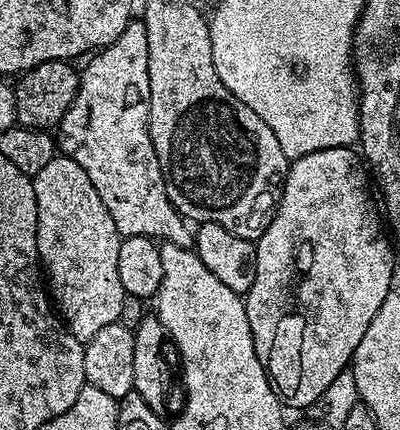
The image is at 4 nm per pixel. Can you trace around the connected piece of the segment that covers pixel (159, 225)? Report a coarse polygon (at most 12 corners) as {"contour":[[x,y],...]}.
{"contour":[[148,34],[94,54],[57,126],[122,237],[193,249],[150,137]]}

